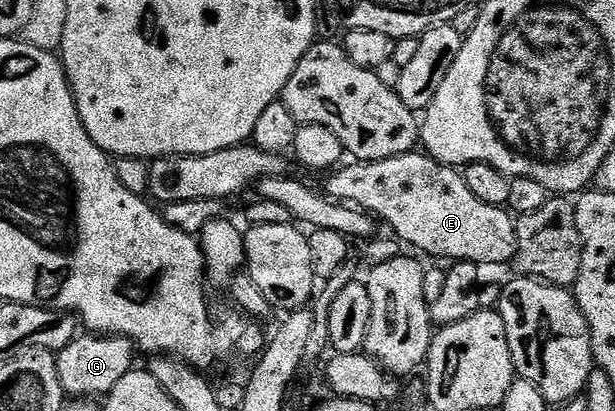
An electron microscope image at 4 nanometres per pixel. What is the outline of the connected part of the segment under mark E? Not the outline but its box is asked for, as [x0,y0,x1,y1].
[326,150,516,266]

